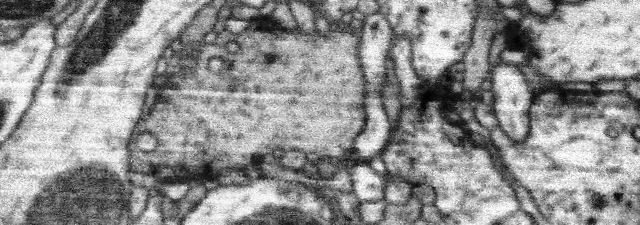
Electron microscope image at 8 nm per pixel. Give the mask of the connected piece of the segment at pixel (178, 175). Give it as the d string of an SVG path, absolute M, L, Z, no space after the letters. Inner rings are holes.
M261 16L251 20L250 25L241 33L234 34L225 29L217 35L217 38L213 43L202 44L198 50L197 66L195 68L185 68L168 72L166 75L177 76L177 78L169 78L169 86L165 86L163 89L163 96L159 96L157 100L157 106L159 108L151 110L150 114L146 116L141 124L138 126L139 130L135 132L135 140L131 141L130 148L133 151L132 156L132 173L144 173L155 178L163 178L166 181L189 181L189 179L196 180L209 180L213 176L219 175L221 171L231 168L241 169L251 163L251 158L259 158L259 154L267 154L271 150L275 150L275 146L281 146L285 150L297 150L303 152L317 153L319 158L338 158L340 160L347 159L347 154L351 154L351 150L355 150L355 138L359 136L359 133L366 126L366 114L363 110L363 100L367 100L367 78L363 73L362 62L359 61L359 42L362 42L359 24L347 27L342 30L334 30L333 28L327 32L327 36L323 37L319 31L315 30L313 33L303 33L303 31L297 30L285 30L280 28L279 25L273 26L271 18L263 18ZM227 42L237 42L239 44L239 50L235 52L229 52L227 50ZM211 58L221 58L224 61L224 68L219 72L211 70ZM149 132L159 140L158 146L154 151L144 152L141 148L137 147L137 136L139 134L145 134Z

